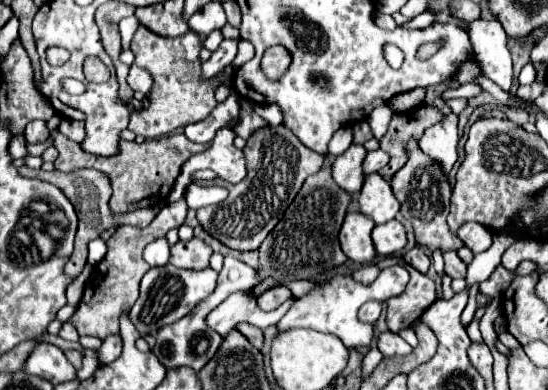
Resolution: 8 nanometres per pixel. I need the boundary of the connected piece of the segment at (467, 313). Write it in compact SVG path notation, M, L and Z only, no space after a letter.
M479 283L471 286L468 304L461 315L461 322L465 327L468 327L469 324L471 324L471 320L474 320L475 311L477 309L476 295L478 293L478 287Z

